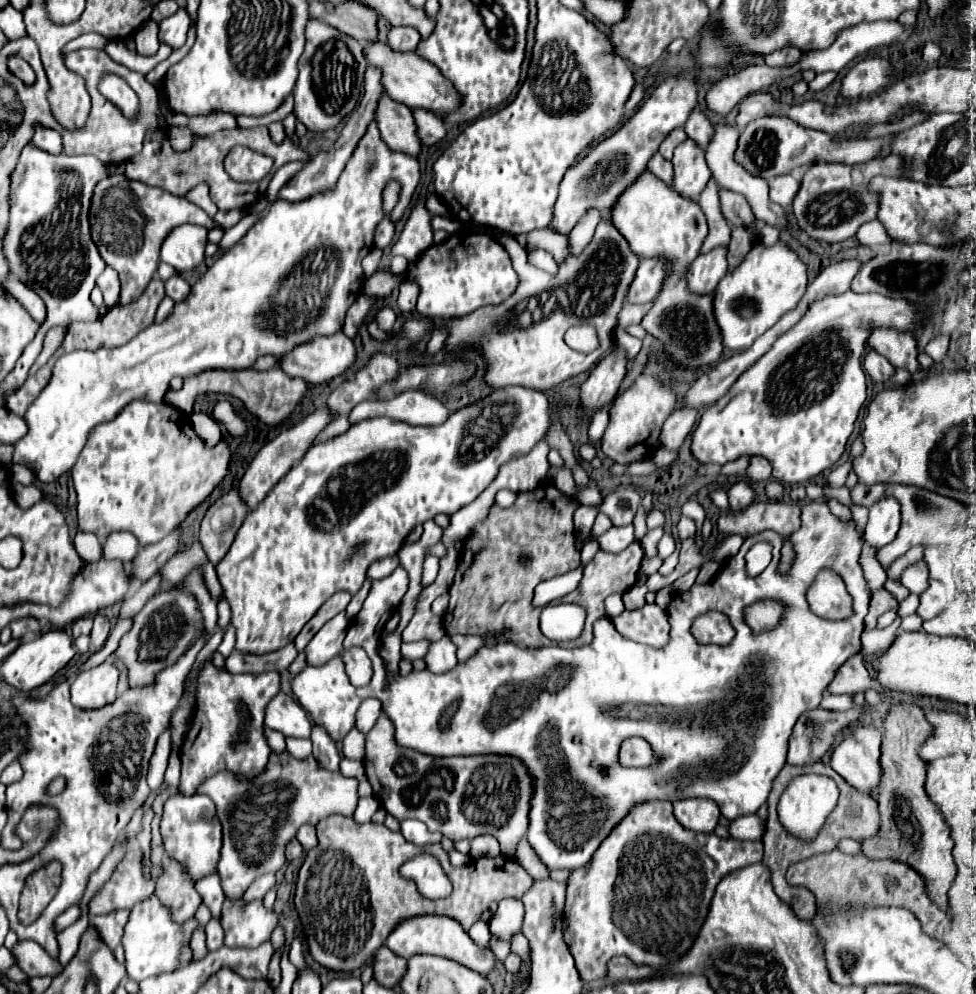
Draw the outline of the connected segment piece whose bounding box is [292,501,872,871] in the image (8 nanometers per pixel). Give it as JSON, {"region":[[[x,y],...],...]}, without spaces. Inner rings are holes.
{"region":[[[812,501],[804,505],[802,527],[790,535],[790,541],[796,551],[796,561],[786,577],[776,573],[784,537],[776,531],[760,531],[746,537],[738,555],[730,557],[710,583],[692,585],[684,593],[674,593],[666,607],[670,621],[670,641],[662,649],[640,645],[622,637],[612,621],[602,617],[594,623],[594,641],[580,649],[564,649],[558,645],[528,649],[514,643],[498,643],[494,647],[480,647],[474,657],[462,665],[456,665],[452,671],[440,675],[430,671],[418,671],[406,677],[396,675],[390,685],[386,685],[382,657],[378,655],[382,627],[386,617],[395,611],[408,591],[408,573],[404,567],[396,567],[388,577],[372,583],[364,607],[354,617],[344,639],[344,649],[362,647],[368,653],[374,669],[372,681],[366,687],[354,687],[344,673],[342,657],[336,655],[318,667],[306,665],[304,671],[292,679],[292,691],[302,707],[310,713],[314,723],[326,727],[330,737],[336,741],[342,741],[354,727],[360,703],[368,697],[376,697],[382,701],[384,713],[392,719],[396,727],[396,743],[402,747],[410,747],[432,757],[508,755],[520,759],[534,783],[526,839],[548,869],[574,871],[592,859],[594,851],[600,847],[606,835],[638,803],[708,797],[718,803],[726,819],[756,813],[758,807],[766,803],[772,781],[786,763],[788,737],[796,719],[804,711],[820,705],[822,695],[834,679],[836,671],[852,655],[860,653],[860,635],[864,631],[864,617],[868,613],[868,601],[872,595],[858,563],[862,541],[854,525],[844,525],[840,519],[834,519],[824,501]],[[758,541],[772,543],[772,561],[758,577],[750,577],[746,573],[744,555]],[[822,569],[834,569],[834,573],[838,573],[848,583],[848,591],[854,599],[854,615],[848,621],[840,621],[840,625],[818,625],[818,617],[808,609],[806,603],[806,591]],[[764,599],[784,603],[784,617],[776,629],[750,635],[750,627],[744,621],[744,609]],[[714,609],[724,613],[736,629],[734,641],[726,647],[698,645],[694,637],[688,637],[688,627],[692,625],[694,617]],[[560,667],[564,673],[568,673],[564,675],[566,679],[558,679],[558,683],[530,683],[550,679],[552,671]],[[634,735],[650,743],[656,757],[660,759],[658,763],[644,769],[620,767],[618,749],[624,739]]]}

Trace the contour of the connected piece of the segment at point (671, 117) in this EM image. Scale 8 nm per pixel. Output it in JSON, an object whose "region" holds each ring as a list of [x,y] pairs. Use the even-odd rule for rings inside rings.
{"region":[[[680,75],[662,81],[630,121],[626,121],[616,133],[600,141],[596,147],[582,153],[580,159],[566,169],[566,175],[558,187],[558,199],[554,203],[554,213],[548,227],[568,235],[588,209],[598,209],[602,219],[610,221],[614,203],[646,171],[650,157],[658,151],[666,135],[678,127],[684,127],[692,109],[696,107],[696,97],[698,89],[692,81],[692,75]],[[594,173],[598,173],[598,185],[592,179]]]}

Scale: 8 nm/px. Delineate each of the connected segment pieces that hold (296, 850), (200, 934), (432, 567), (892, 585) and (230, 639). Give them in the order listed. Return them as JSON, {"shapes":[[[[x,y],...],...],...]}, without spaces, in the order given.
{"shapes":[[[[294,838],[286,846],[285,856],[288,862],[299,859],[303,854],[303,847],[299,841]]],[[[196,931],[194,933],[194,939],[192,939],[192,961],[198,961],[198,959],[204,959],[208,955],[208,949],[206,949],[206,935],[204,931]]],[[[430,555],[430,557],[426,559],[426,563],[424,563],[422,585],[430,585],[430,583],[436,579],[436,575],[438,575],[438,569],[440,569],[440,559],[438,559],[438,557],[434,557],[434,555]]],[[[888,579],[884,585],[884,588],[889,591],[897,601],[902,601],[909,595],[908,589],[897,581]]],[[[228,627],[228,629],[226,629],[226,635],[224,635],[224,641],[222,641],[222,645],[218,647],[218,651],[220,651],[224,657],[228,657],[228,655],[232,653],[234,645],[236,645],[236,631],[234,631],[234,627]]]]}

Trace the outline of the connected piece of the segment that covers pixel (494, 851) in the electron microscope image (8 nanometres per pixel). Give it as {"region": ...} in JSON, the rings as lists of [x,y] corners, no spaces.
{"region":[[[480,835],[470,841],[470,857],[498,857],[500,855],[500,845],[494,837],[490,835]]]}

